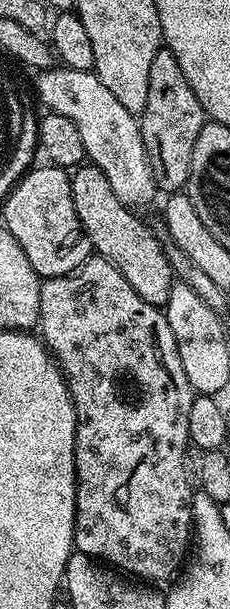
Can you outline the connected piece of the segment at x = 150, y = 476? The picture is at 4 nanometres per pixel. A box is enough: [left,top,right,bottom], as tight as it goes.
[38,258,194,582]

